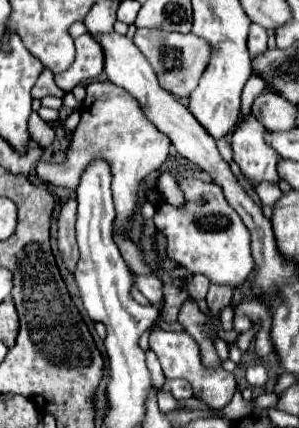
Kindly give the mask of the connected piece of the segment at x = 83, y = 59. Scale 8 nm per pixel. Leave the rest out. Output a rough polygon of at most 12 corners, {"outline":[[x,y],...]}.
{"outline":[[91,34],[75,38],[77,56],[69,70],[55,76],[71,92],[83,80],[95,80],[105,54]]}

